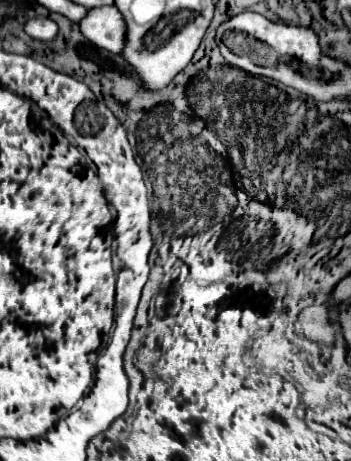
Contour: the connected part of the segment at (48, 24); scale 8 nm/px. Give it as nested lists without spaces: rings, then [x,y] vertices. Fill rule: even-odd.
[[[28,19],[28,23],[24,23],[24,31],[40,41],[50,41],[56,37],[58,27],[52,19]]]

